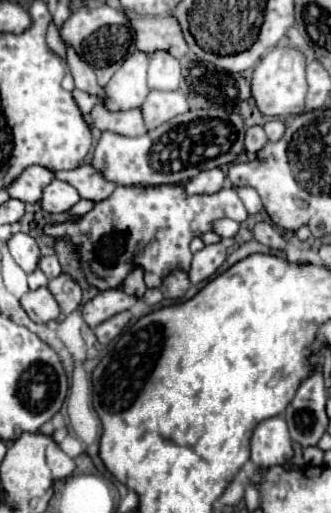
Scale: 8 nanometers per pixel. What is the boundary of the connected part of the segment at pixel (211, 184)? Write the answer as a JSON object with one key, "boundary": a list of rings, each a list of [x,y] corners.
{"boundary":[[[211,169],[211,171],[205,171],[205,173],[199,173],[197,177],[193,177],[189,183],[187,183],[187,193],[189,195],[195,195],[195,193],[217,193],[221,187],[223,187],[223,181],[225,181],[225,175],[221,169]]]}

